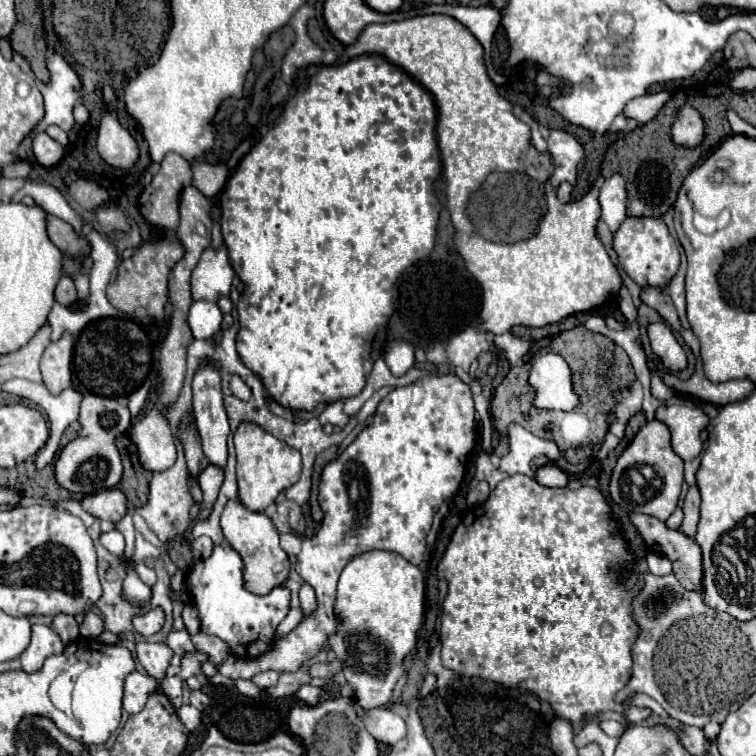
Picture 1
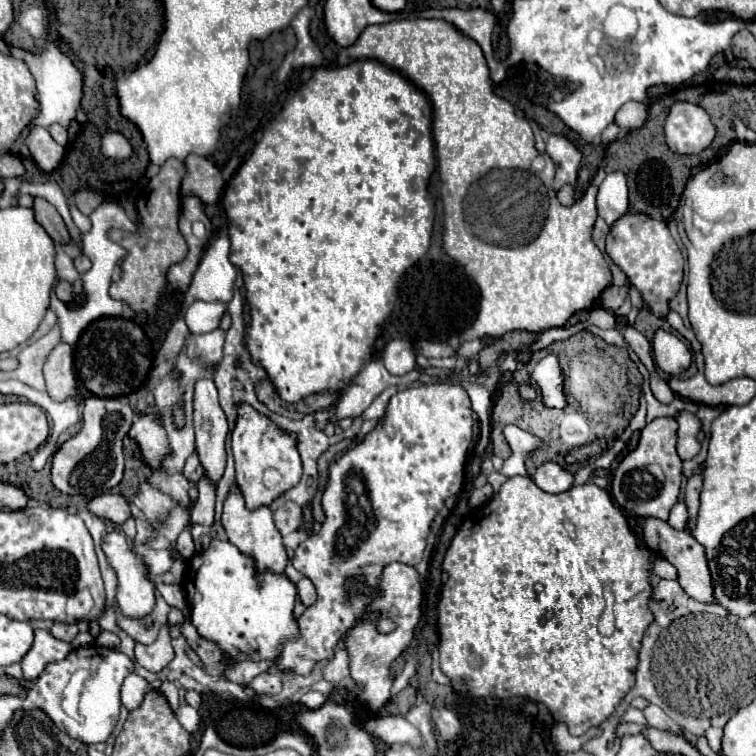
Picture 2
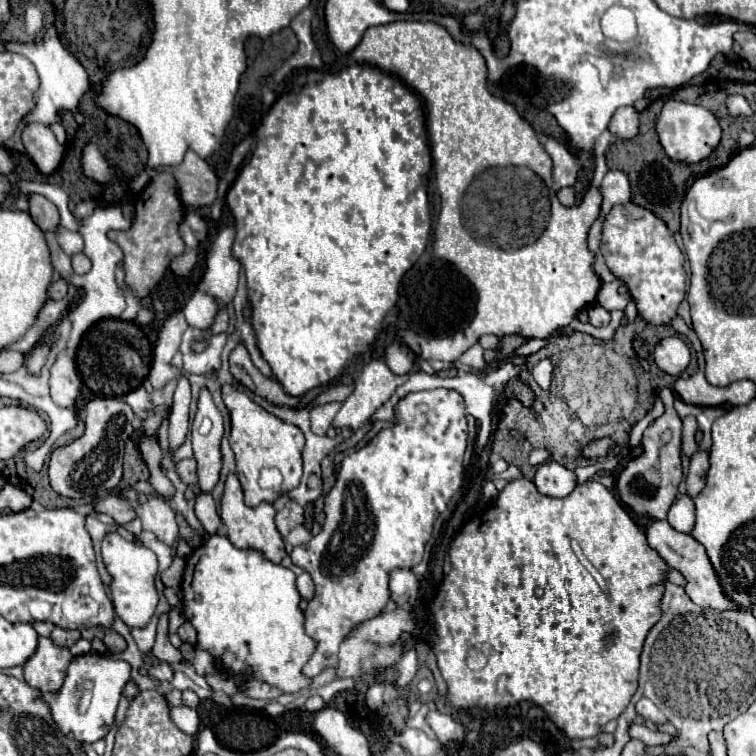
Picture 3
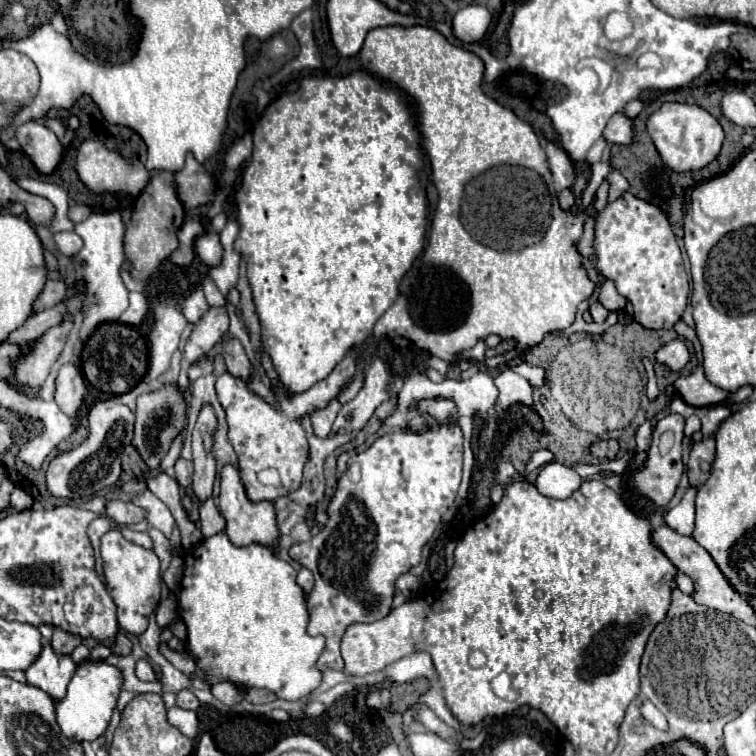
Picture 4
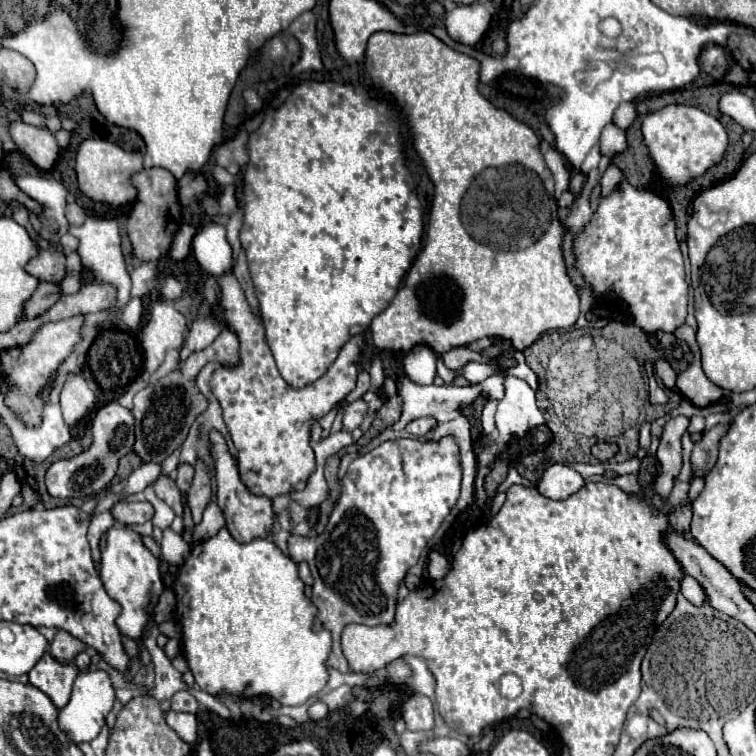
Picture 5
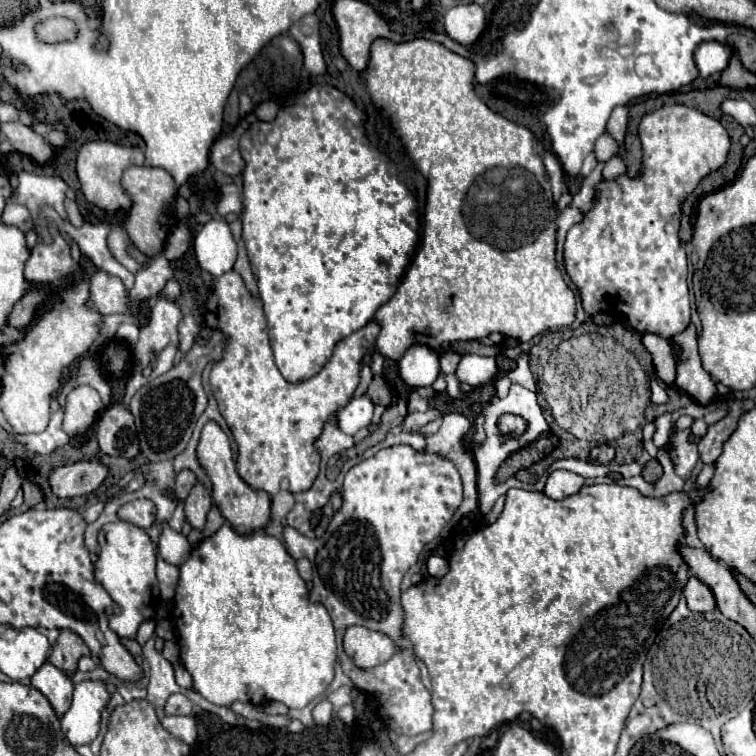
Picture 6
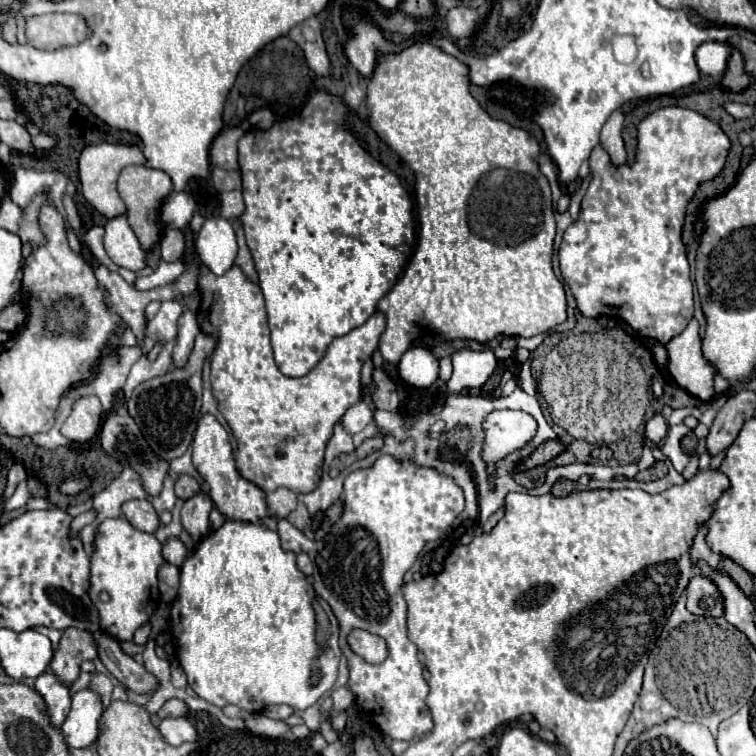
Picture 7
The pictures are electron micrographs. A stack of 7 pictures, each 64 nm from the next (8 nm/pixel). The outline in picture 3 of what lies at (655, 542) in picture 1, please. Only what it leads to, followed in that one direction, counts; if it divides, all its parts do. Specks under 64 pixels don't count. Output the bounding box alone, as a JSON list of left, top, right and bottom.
[646,520,736,610]

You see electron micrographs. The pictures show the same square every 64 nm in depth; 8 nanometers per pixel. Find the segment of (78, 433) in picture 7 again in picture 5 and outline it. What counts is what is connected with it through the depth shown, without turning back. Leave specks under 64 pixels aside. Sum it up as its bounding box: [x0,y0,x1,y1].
[60,372,96,424]

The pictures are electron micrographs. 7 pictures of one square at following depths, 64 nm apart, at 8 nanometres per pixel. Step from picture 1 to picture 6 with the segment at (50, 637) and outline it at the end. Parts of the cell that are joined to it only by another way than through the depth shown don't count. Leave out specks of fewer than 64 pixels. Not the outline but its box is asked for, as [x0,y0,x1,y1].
[32,662,74,716]

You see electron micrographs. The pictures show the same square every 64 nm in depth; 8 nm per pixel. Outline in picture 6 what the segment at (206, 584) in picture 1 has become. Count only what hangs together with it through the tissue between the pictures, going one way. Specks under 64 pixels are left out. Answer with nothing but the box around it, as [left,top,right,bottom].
[172,524,336,708]

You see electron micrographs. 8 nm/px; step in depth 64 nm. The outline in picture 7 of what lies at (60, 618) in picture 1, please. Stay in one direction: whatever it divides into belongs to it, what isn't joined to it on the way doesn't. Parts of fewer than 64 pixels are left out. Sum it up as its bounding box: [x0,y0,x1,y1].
[50,628,96,684]

